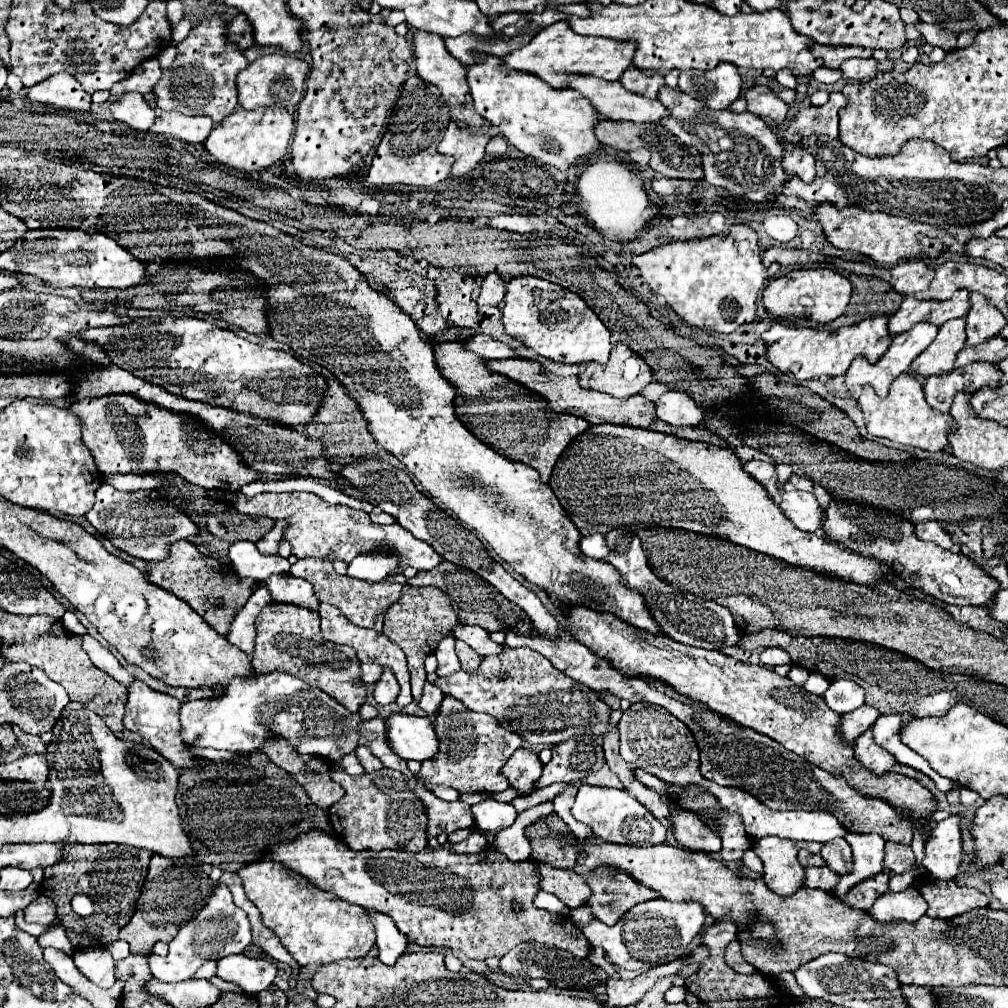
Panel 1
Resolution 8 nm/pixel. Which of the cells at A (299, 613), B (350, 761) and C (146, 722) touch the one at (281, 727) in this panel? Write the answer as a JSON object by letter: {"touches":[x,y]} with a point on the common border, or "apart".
{"A":{"touches":[310,685]},"B":{"touches":[345,754]},"C":{"touches":[181,726]}}

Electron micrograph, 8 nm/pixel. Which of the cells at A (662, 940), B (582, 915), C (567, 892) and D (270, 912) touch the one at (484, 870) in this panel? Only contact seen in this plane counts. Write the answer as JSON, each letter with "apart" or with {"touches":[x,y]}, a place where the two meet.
{"A":{"touches":[586,938]},"B":{"touches":[573,923]},"C":{"touches":[538,875]},"D":{"touches":[315,885]}}

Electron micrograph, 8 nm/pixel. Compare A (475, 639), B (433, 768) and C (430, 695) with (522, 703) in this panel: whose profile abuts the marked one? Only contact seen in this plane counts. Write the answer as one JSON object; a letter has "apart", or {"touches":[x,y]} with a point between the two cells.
{"A":{"touches":[494,654]},"B":{"touches":[487,714]},"C":{"touches":[439,689]}}

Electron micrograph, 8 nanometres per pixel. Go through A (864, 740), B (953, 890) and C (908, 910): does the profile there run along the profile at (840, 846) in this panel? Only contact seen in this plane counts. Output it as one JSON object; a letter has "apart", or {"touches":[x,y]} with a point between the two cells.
{"A":"apart","B":"apart","C":"apart"}

